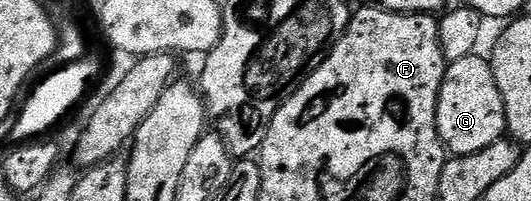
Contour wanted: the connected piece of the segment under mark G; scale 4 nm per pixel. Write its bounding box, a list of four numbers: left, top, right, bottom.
[437,53,508,157]

